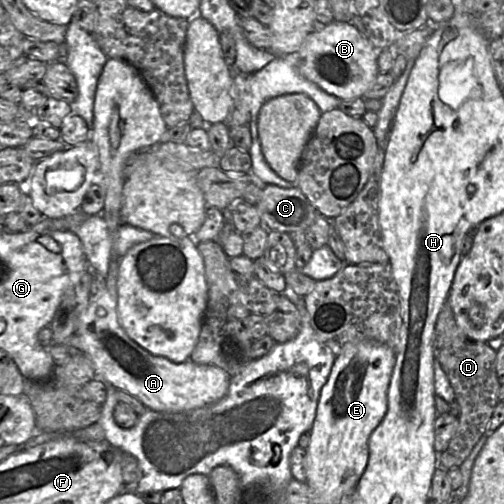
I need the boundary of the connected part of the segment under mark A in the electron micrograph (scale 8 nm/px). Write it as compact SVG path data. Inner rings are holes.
M115 253L109 263L106 287L92 296L81 313L75 334L84 355L91 361L97 376L104 383L137 397L147 409L164 413L183 413L222 399L228 391L230 375L214 365L202 365L190 359L175 363L149 353L133 341L122 328L117 313L117 281L119 256Z

